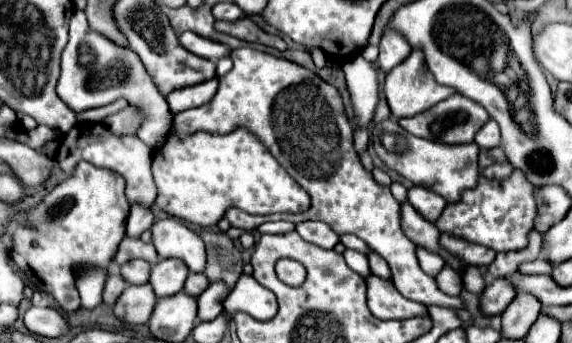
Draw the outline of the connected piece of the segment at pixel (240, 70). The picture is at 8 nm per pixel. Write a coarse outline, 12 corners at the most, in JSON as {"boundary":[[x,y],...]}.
{"boundary":[[233,49],[179,137],[247,127],[323,221],[389,263],[403,297],[463,307],[419,269],[399,203],[353,149],[339,91],[289,59]]}

